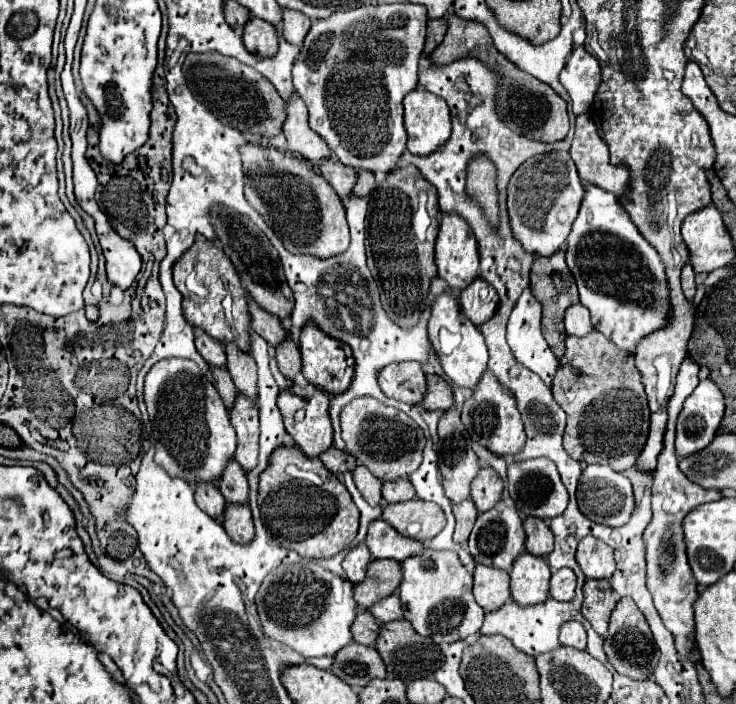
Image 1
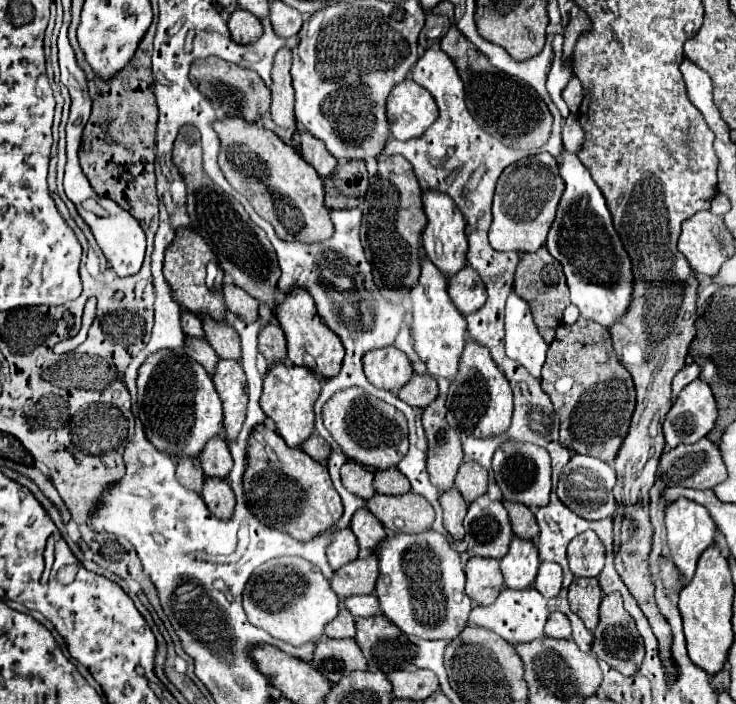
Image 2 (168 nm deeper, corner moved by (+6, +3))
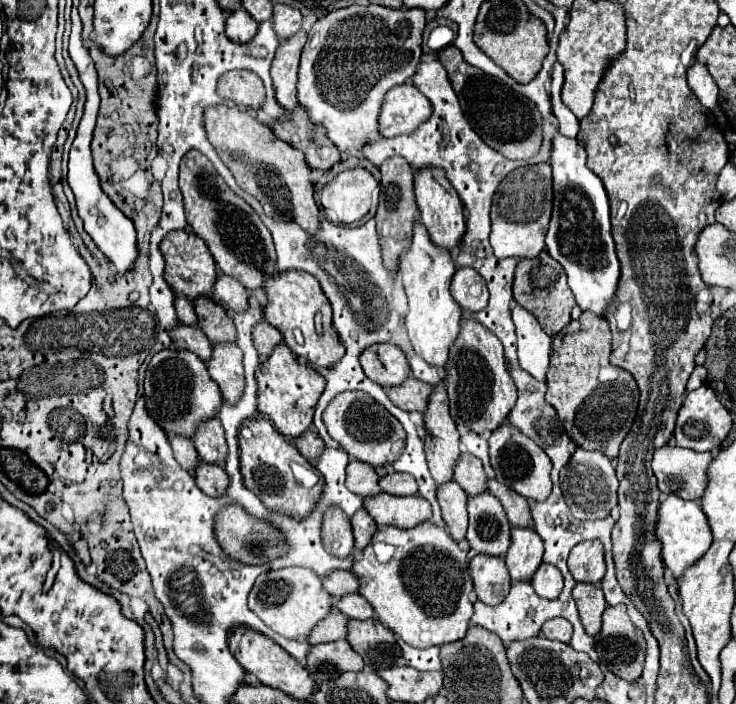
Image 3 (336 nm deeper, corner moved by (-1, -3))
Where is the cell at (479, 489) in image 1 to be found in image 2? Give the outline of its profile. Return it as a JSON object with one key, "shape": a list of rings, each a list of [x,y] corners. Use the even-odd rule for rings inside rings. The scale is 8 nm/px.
{"shape":[[[465,462],[457,472],[455,488],[463,494],[467,502],[479,498],[487,492],[487,470],[477,462]]]}

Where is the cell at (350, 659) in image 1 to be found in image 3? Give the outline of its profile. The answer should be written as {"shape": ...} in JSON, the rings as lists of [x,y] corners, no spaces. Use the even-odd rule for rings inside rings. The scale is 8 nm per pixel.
{"shape":[[[346,640],[316,644],[310,648],[310,654],[306,656],[306,670],[310,672],[316,684],[328,682],[340,676],[342,672],[358,672],[362,668],[364,660],[352,650],[352,646]]]}

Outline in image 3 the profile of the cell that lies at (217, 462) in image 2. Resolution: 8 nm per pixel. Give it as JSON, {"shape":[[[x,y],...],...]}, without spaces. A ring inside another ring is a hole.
{"shape":[[[210,418],[210,422],[202,422],[192,438],[198,454],[206,462],[222,464],[228,454],[228,446],[224,440],[224,430],[218,418]]]}

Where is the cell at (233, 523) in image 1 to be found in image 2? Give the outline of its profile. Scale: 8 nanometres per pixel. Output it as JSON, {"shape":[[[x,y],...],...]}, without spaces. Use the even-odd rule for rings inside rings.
{"shape":[[[207,478],[205,486],[203,486],[203,492],[201,492],[201,498],[207,504],[207,508],[215,516],[219,516],[219,520],[229,520],[233,516],[235,494],[225,480]]]}

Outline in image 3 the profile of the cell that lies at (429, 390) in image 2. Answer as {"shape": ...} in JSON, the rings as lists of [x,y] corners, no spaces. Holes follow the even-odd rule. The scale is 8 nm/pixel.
{"shape":[[[406,378],[402,384],[386,388],[386,394],[402,410],[424,412],[428,404],[428,396],[432,394],[432,386],[416,378]]]}

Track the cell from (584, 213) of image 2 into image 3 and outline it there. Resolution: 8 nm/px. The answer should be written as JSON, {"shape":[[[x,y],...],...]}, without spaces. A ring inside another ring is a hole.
{"shape":[[[558,132],[554,134],[550,166],[554,200],[550,228],[546,234],[548,254],[566,270],[568,286],[574,292],[578,306],[604,316],[614,300],[620,280],[620,262],[610,234],[610,206],[606,190],[602,180],[588,170],[586,152],[574,138],[566,138]]]}

